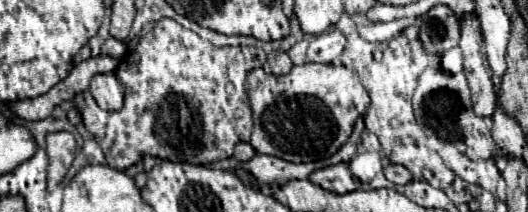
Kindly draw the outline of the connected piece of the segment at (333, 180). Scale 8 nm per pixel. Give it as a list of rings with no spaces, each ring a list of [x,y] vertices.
[[[338,163],[338,165],[326,167],[326,169],[314,171],[310,175],[310,181],[314,185],[320,185],[322,189],[338,193],[338,195],[344,195],[344,193],[350,193],[350,191],[358,191],[362,187],[360,181],[352,175],[352,171],[350,171],[350,167],[346,163]]]

